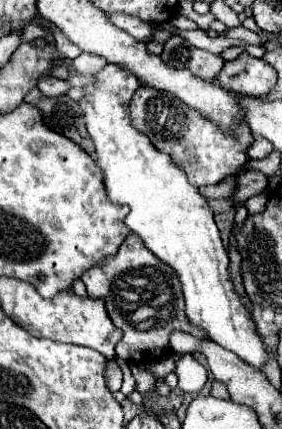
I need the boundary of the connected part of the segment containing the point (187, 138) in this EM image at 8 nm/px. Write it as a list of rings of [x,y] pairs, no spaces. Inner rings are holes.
[[[138,87],[130,101],[130,113],[136,129],[148,135],[154,147],[168,153],[174,159],[174,163],[186,171],[188,181],[194,187],[216,185],[228,175],[240,171],[242,165],[248,161],[246,149],[254,141],[252,133],[244,133],[242,137],[238,137],[238,141],[234,141],[234,137],[226,137],[226,133],[222,133],[222,129],[218,129],[214,121],[198,117],[198,113],[186,109],[186,105],[178,103],[176,99],[168,103],[164,95],[154,89]]]

